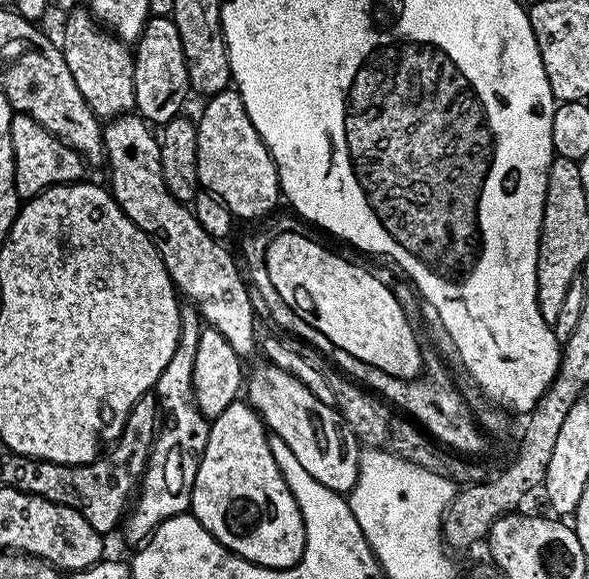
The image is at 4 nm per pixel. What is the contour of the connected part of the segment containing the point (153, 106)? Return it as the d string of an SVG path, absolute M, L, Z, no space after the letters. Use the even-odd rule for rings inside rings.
M151 17L144 31L133 46L134 82L137 116L161 127L183 112L182 104L192 90L188 83L188 67L184 59L184 47L180 44L180 31L176 31L173 17ZM155 121L155 122L154 122Z

